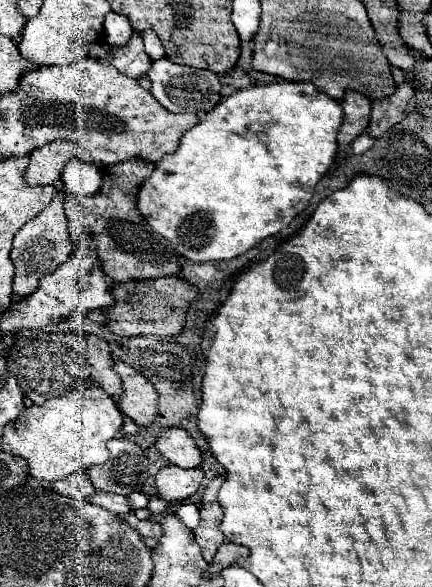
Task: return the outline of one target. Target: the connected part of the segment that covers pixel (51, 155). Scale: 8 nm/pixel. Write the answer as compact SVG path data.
M56 140L42 148L30 152L30 164L26 172L28 184L56 184L64 164L70 158L80 158L82 162L92 162L92 156L86 148L70 140Z

